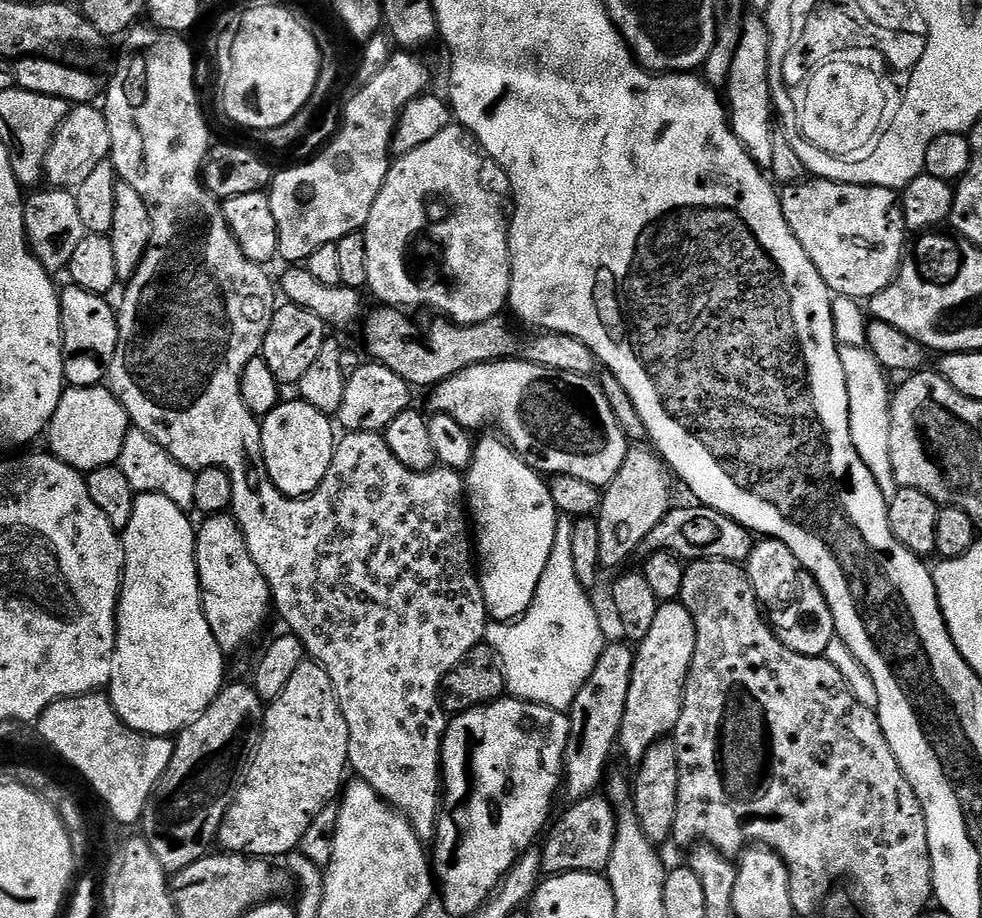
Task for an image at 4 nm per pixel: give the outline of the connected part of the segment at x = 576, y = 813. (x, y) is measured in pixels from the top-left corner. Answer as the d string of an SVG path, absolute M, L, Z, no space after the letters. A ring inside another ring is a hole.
M593 794L568 807L572 808L566 809L560 821L547 829L540 855L541 873L545 877L561 876L567 872L603 873L610 862L616 837L616 810L612 801L607 795Z

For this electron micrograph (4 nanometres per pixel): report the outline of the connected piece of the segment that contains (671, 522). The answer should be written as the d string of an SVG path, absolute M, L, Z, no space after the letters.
M673 506L668 513L646 534L646 538L640 543L640 552L645 557L656 552L673 552L685 562L693 560L725 560L743 565L750 558L754 543L753 533L743 528L734 518L722 514L713 508L695 506L696 508L679 508Z

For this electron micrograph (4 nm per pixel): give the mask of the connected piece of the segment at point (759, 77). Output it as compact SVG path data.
M752 14L745 19L742 30L742 42L738 42L738 51L734 54L734 63L730 66L730 78L726 85L726 107L728 123L732 125L738 142L754 158L761 170L770 169L774 155L774 105L770 86L770 50L772 36L768 25L759 15Z

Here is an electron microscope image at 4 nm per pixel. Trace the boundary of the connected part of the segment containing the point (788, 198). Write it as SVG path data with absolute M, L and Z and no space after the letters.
M805 178L798 184L785 187L779 193L779 197L782 214L790 230L794 230L794 238L802 242L806 258L814 262L829 292L867 302L892 284L892 280L900 271L900 261L906 255L904 211L900 208L900 196L893 189L869 184L843 184L837 180Z

